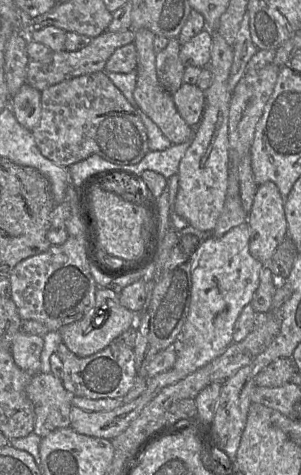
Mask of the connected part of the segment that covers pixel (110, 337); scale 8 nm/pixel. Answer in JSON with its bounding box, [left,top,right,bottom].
[58,288,136,357]

